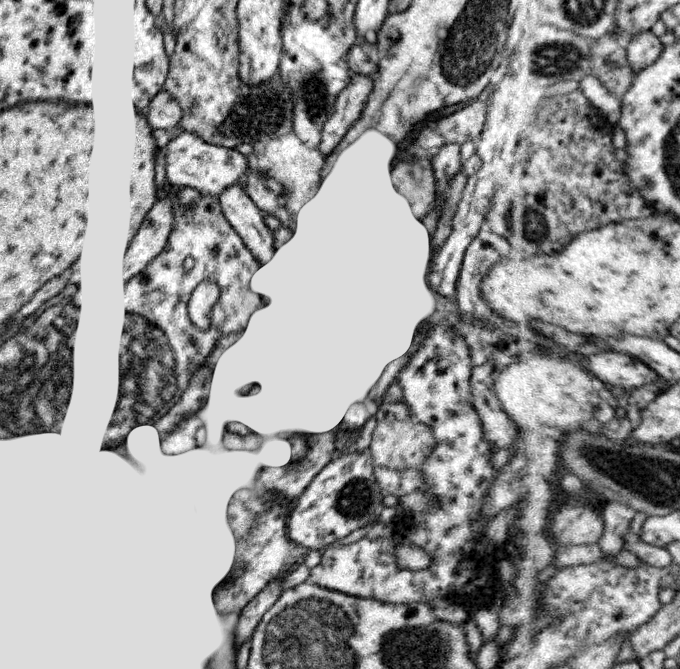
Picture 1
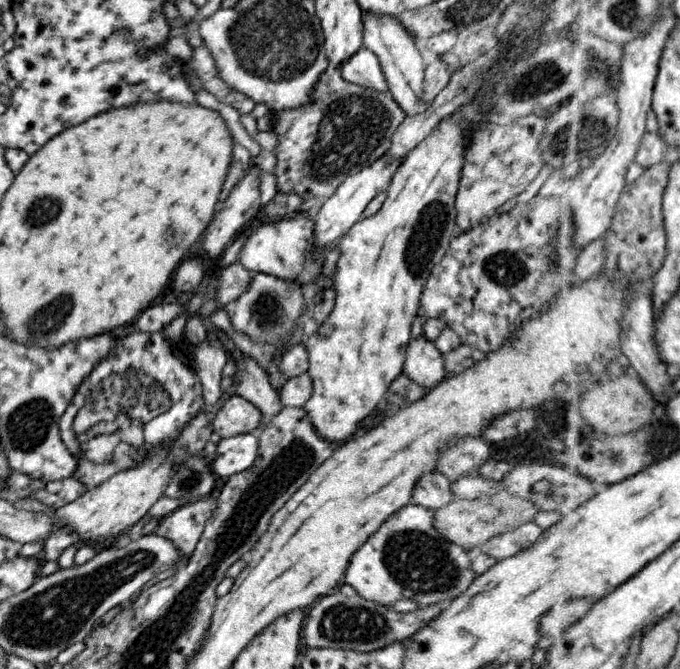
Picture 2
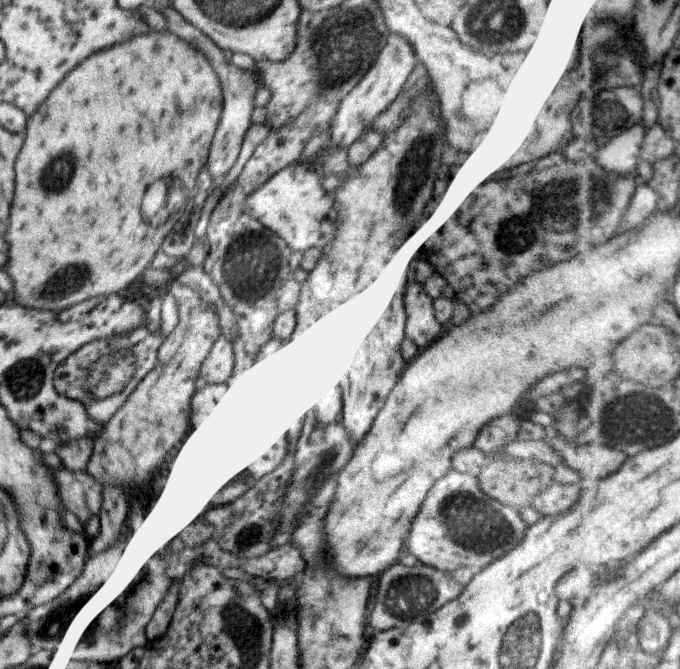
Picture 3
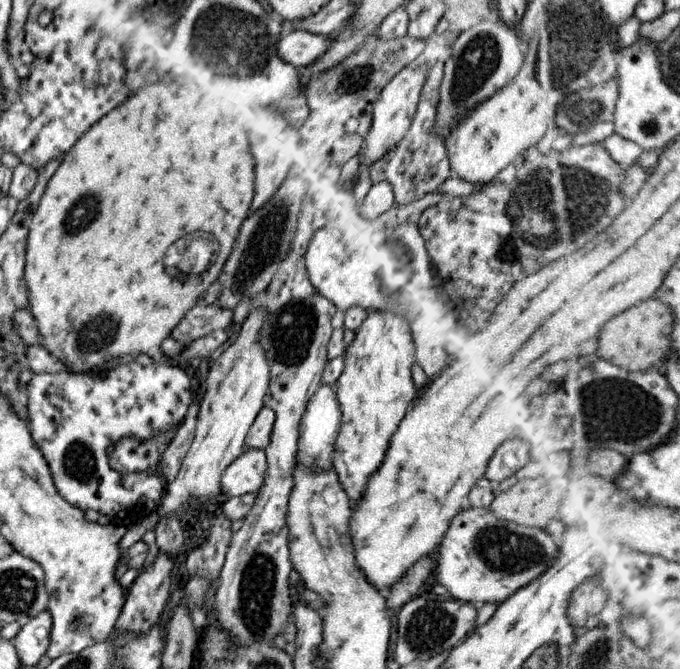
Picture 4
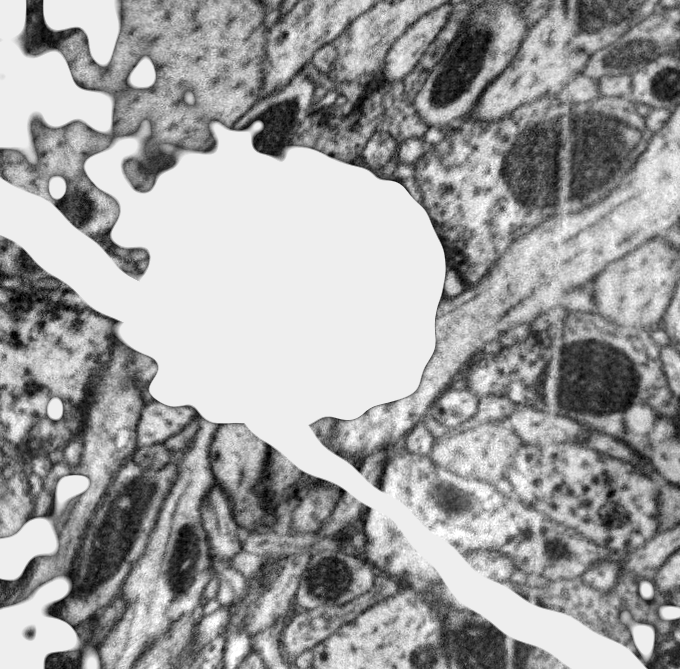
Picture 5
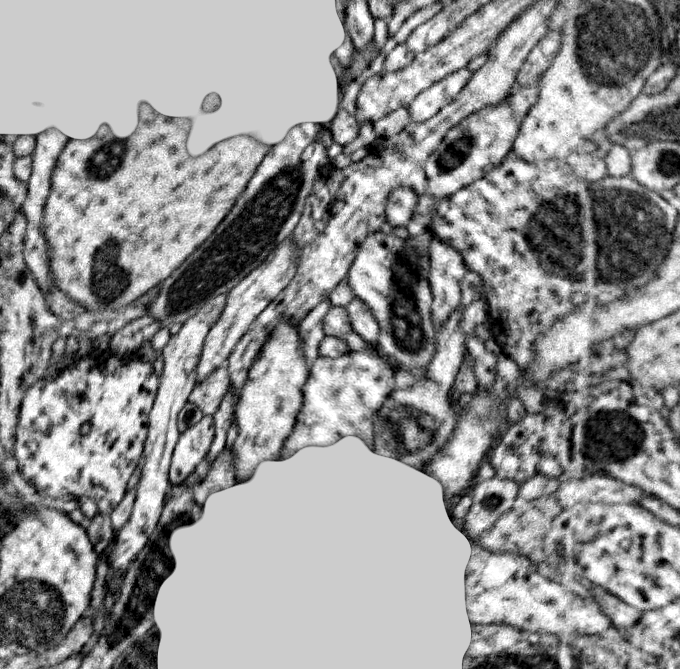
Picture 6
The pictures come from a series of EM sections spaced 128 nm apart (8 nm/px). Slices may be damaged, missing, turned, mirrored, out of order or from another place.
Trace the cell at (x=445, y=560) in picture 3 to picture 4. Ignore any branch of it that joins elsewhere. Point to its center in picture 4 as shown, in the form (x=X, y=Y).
(x=483, y=560)

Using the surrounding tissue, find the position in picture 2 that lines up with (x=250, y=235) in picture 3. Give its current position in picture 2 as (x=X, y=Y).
(x=262, y=283)

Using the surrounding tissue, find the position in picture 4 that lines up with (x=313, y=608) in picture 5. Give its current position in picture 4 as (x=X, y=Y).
(x=409, y=659)

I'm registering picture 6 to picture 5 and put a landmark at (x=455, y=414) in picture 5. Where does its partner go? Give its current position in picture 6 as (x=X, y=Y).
(x=492, y=497)

